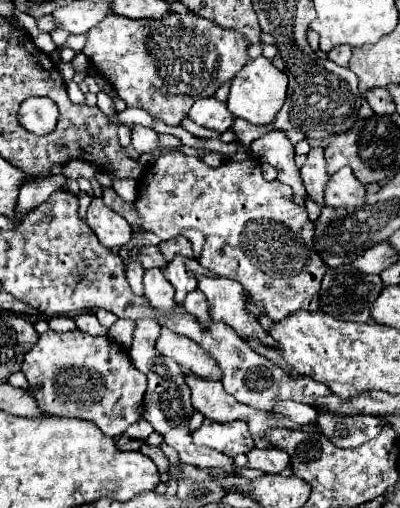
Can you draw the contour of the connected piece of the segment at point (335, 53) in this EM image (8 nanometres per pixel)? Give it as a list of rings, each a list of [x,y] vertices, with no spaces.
[[[339,45],[339,47],[335,47],[327,53],[327,59],[335,61],[337,65],[345,65],[345,67],[349,63],[349,57],[351,57],[351,47],[349,45]]]

